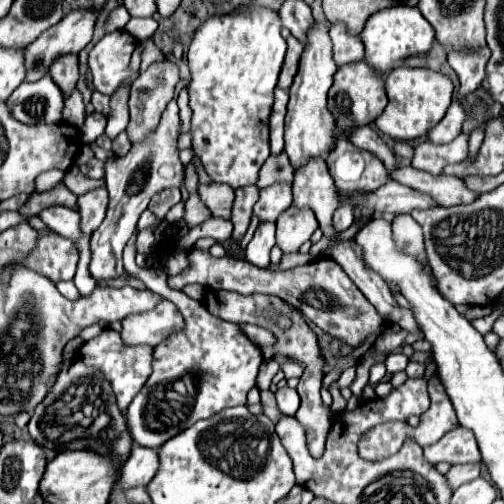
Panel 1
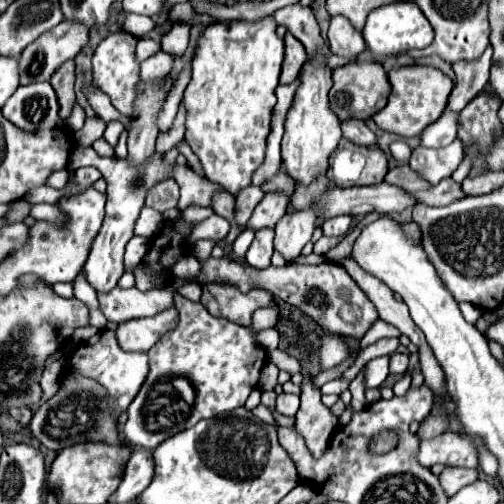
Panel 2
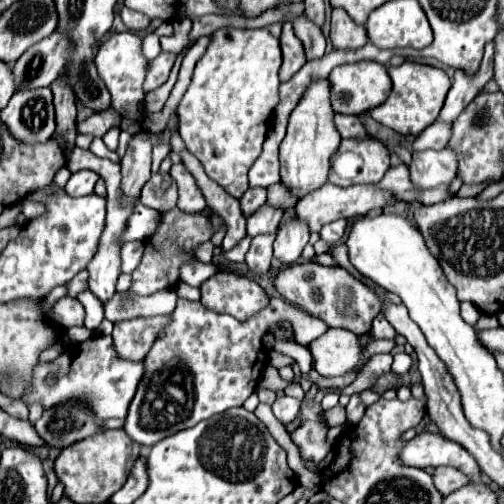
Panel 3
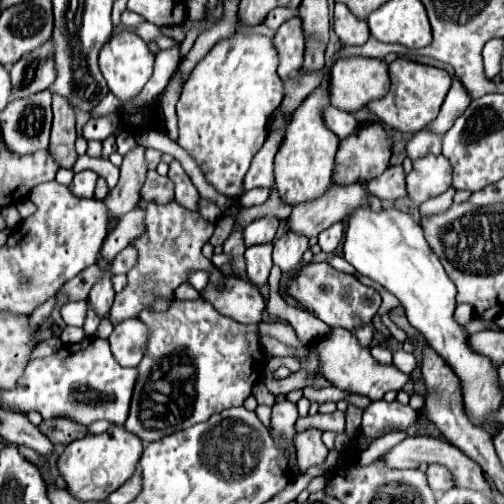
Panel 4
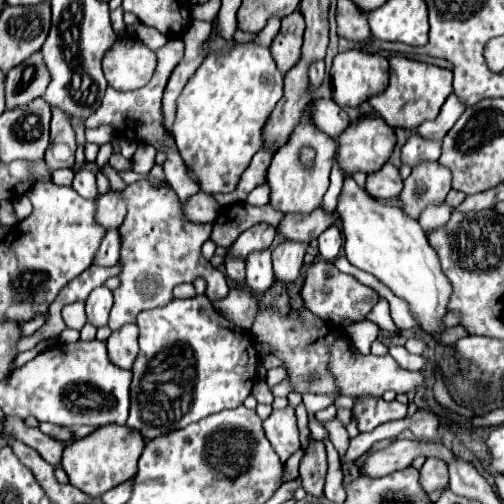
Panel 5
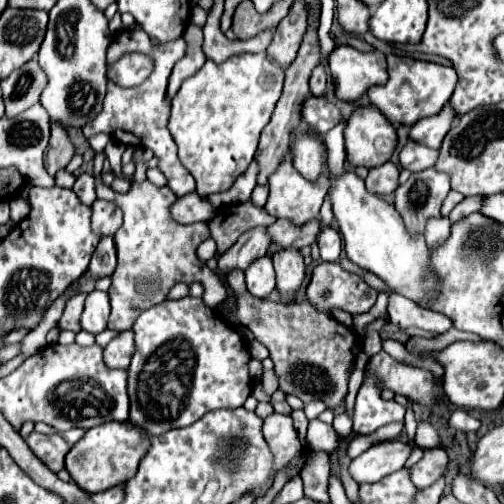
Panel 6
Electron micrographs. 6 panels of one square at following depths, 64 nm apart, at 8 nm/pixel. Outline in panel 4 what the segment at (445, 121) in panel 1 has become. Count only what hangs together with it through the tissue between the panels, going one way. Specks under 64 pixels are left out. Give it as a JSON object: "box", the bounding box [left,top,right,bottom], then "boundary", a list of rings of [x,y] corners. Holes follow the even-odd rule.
{"box":[406,128,442,160],"boundary":[[[426,128],[416,132],[406,146],[406,152],[412,160],[416,160],[418,156],[424,156],[428,152],[440,154],[440,150],[442,150],[442,136],[432,132],[432,130],[426,130]]]}

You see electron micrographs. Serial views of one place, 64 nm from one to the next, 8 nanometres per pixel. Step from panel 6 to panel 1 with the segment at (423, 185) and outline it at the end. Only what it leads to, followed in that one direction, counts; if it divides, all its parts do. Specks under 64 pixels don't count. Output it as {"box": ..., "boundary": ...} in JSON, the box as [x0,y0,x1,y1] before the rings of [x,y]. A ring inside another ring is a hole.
{"box":[412,132,468,176],"boundary":[[[462,132],[448,144],[432,144],[432,142],[418,144],[412,158],[412,166],[438,176],[442,174],[444,166],[462,162],[466,158],[468,158],[468,134]]]}

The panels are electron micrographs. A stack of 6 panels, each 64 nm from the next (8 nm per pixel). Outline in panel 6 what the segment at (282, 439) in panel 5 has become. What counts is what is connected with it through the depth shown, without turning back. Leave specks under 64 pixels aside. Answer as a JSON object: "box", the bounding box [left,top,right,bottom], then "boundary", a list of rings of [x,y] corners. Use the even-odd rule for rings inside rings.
{"box":[264,414,302,470],"boundary":[[[270,414],[264,420],[264,438],[270,444],[274,454],[274,470],[282,470],[294,456],[302,452],[302,444],[296,428],[292,426],[292,418],[286,414]]]}

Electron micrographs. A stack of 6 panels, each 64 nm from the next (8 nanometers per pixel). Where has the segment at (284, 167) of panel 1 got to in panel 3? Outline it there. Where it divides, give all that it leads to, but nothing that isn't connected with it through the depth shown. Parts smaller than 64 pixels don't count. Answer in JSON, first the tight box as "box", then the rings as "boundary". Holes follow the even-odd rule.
{"box":[267,182,298,208],"boundary":[[[278,182],[267,188],[268,199],[267,203],[275,208],[292,208],[298,202],[298,199],[290,194],[285,186]]]}

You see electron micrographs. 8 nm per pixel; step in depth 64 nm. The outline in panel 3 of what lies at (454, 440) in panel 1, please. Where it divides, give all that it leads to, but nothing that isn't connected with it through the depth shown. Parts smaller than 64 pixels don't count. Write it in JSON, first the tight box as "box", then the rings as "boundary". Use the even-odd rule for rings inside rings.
{"box":[400,434,480,484],"boundary":[[[418,434],[412,438],[402,454],[400,460],[406,466],[416,468],[436,468],[436,466],[454,466],[460,468],[466,476],[472,476],[480,484],[480,468],[472,454],[466,452],[458,442],[452,442],[440,434]]]}

